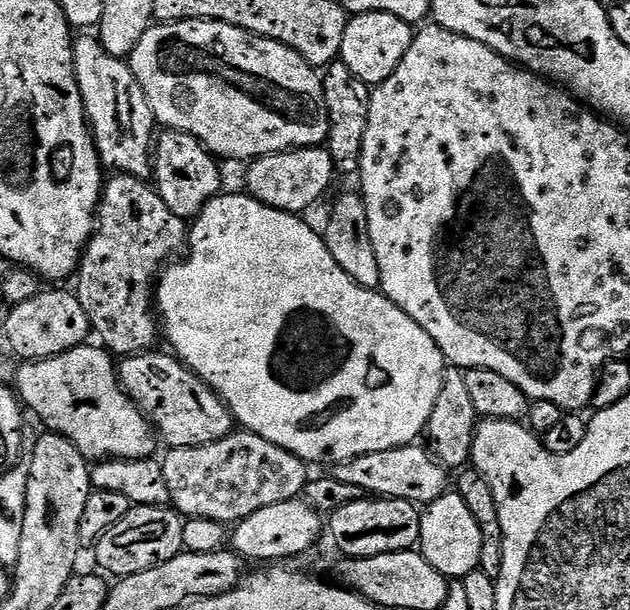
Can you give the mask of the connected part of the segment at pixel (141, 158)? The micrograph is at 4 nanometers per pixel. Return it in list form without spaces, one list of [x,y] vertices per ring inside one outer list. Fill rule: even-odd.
[[[92,34],[75,37],[72,59],[76,61],[76,81],[82,94],[84,115],[88,117],[101,165],[108,170],[116,168],[112,170],[126,176],[148,180],[154,172],[154,137],[158,125],[131,67],[121,57],[111,56]]]

